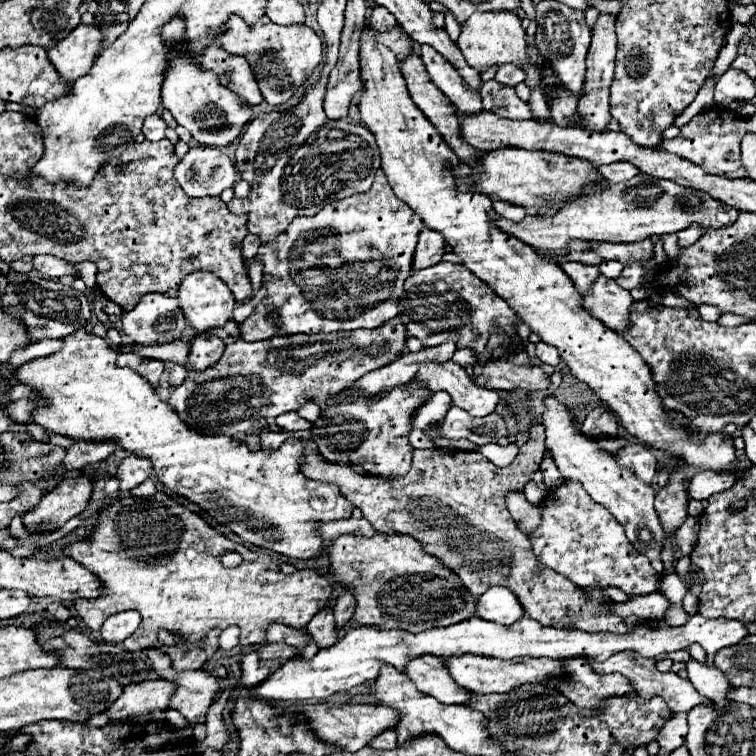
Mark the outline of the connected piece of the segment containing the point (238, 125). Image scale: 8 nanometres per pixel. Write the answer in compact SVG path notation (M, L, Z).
M174 15L168 23L164 23L160 31L162 41L170 47L168 65L162 81L162 107L168 109L174 115L176 123L188 129L190 135L200 145L210 145L210 147L228 145L242 133L244 123L252 119L250 105L246 101L242 103L238 95L230 93L228 87L224 87L218 81L218 75L214 71L202 69L198 57L182 41L184 31L186 31L186 21L182 19L182 15Z

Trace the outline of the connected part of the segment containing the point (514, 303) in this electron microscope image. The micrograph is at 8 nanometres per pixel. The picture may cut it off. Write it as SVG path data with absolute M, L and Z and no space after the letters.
M368 27L360 41L360 71L366 85L366 93L360 99L360 117L376 135L382 169L394 195L414 209L426 227L438 231L462 263L498 293L532 333L544 343L558 347L570 373L584 381L606 407L616 413L620 425L630 435L652 449L674 455L688 467L700 471L734 471L738 457L732 437L724 433L706 433L704 441L700 441L700 433L690 431L688 419L682 413L664 409L648 363L622 335L608 329L580 305L582 295L562 267L542 257L534 247L520 239L498 231L498 227L490 223L496 215L490 197L458 191L454 175L446 169L446 161L456 163L458 157L426 115L410 103L396 55L380 43L374 43L374 35Z

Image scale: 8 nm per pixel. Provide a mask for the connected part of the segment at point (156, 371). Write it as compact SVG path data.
M138 357L136 363L132 365L132 369L136 373L140 373L152 387L158 387L158 381L160 381L160 375L164 371L164 363L158 361L158 359L144 359L144 357Z

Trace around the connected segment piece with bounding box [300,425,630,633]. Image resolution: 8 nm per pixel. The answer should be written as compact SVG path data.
M544 425L530 427L530 439L520 447L520 453L508 467L496 467L488 459L484 459L478 451L446 451L446 449L414 449L412 467L406 477L380 477L380 475L360 475L354 471L348 463L332 463L326 461L314 447L304 447L304 455L300 461L302 475L310 479L320 479L328 483L336 483L340 493L362 511L364 519L372 523L372 527L380 533L406 533L414 537L426 553L436 557L440 563L444 563L450 571L454 571L464 587L472 595L482 595L492 585L508 587L518 601L524 607L524 613L542 625L574 625L578 629L586 631L614 631L614 633L626 633L630 627L624 623L624 619L618 619L616 615L602 615L594 603L586 603L582 599L582 591L574 587L566 577L558 575L556 571L550 571L548 567L542 567L538 563L536 555L532 553L528 537L516 527L514 519L510 517L506 509L506 495L510 491L522 491L524 485L532 479L532 473L540 467L542 455L544 455Z

